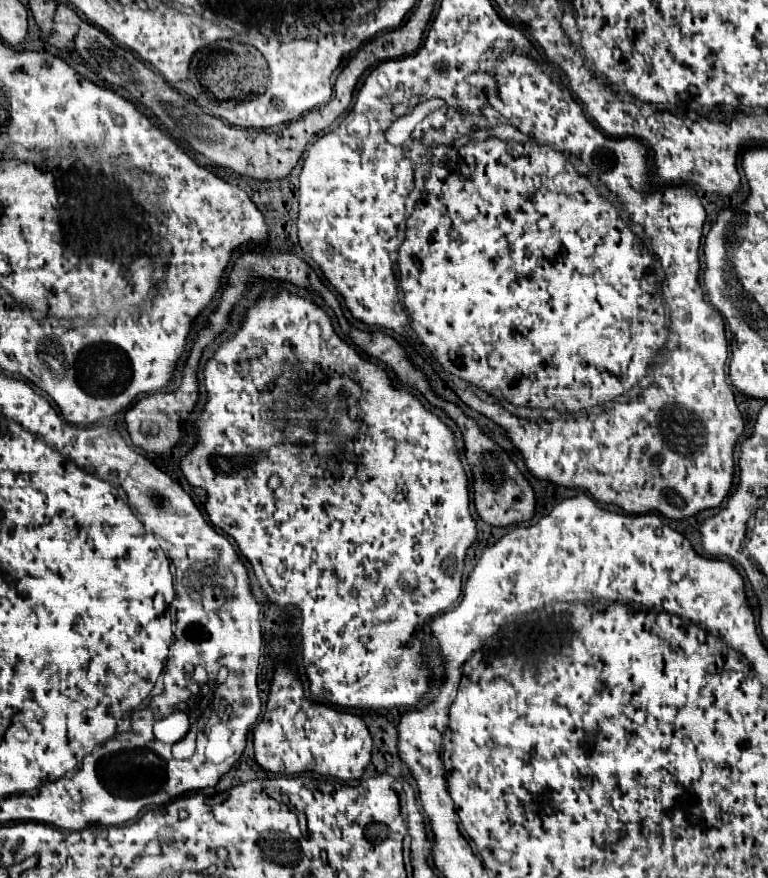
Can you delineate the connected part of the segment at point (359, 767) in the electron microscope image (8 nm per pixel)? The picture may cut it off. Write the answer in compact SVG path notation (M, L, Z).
M276 665L266 703L266 713L260 723L254 725L254 759L268 773L298 775L314 771L342 781L352 781L360 779L372 761L372 737L368 733L366 723L358 715L334 709L332 705L318 705L316 701L310 701L310 697L306 697L304 693L304 685L300 681L296 665Z

